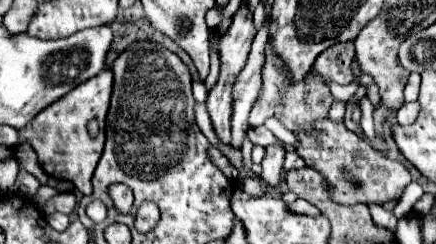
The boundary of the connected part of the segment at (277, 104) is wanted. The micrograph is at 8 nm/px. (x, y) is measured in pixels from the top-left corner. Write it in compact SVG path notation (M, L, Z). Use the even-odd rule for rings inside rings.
M271 43L265 45L265 65L261 69L261 75L263 75L263 89L261 89L261 95L255 107L251 109L249 125L259 127L263 125L265 119L277 117L285 129L293 131L297 135L297 143L295 143L297 155L301 155L307 167L323 175L323 179L329 185L331 199L335 203L339 205L355 205L355 203L383 205L387 201L401 197L403 189L411 183L411 175L407 167L401 165L399 161L385 157L381 151L373 149L369 141L361 139L357 133L349 131L345 125L333 123L327 117L329 107L333 103L333 95L321 77L315 77L315 73L309 71L303 77L303 81L291 81L287 77L287 69L283 61L279 61ZM303 139L305 139L305 145L303 145ZM307 139L311 139L313 145L307 145ZM341 167L349 167L349 171L355 177L359 177L363 185L353 187L351 183L347 183L341 175Z

